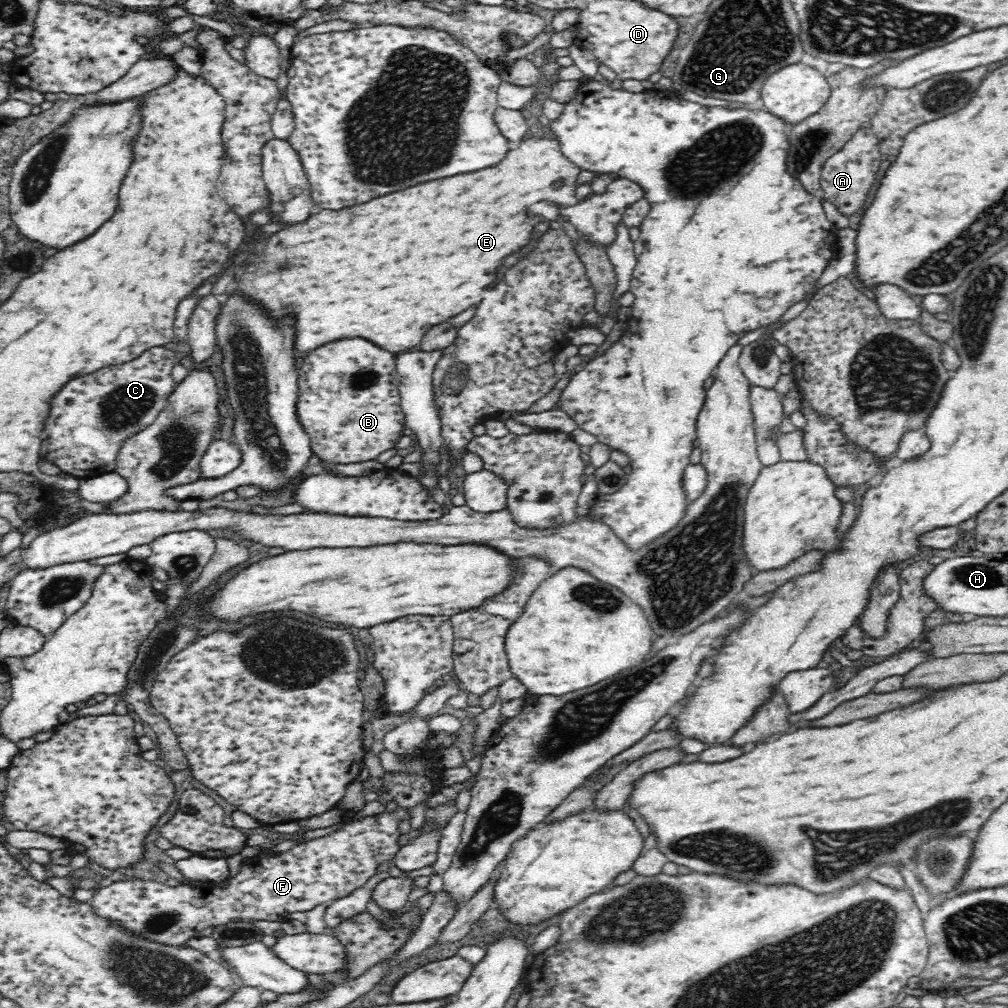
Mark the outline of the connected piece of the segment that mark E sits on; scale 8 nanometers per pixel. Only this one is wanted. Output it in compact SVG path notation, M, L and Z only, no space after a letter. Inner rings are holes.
M532 137L528 140L522 140L512 146L504 162L490 170L478 170L478 174L464 174L458 178L446 178L438 182L426 182L422 186L414 186L410 190L402 190L398 194L388 194L386 198L374 198L372 202L366 202L362 206L352 206L350 210L320 210L318 214L312 214L306 222L288 226L280 232L274 232L264 239L264 246L260 252L254 252L252 260L248 254L244 274L240 274L236 282L236 294L240 294L244 300L258 304L272 322L280 322L276 326L282 326L282 318L290 318L294 324L294 350L298 352L312 353L330 342L346 340L346 338L364 338L368 342L374 342L382 350L387 350L392 354L404 353L418 346L422 342L422 336L436 324L446 322L448 318L460 314L462 310L470 308L474 298L482 288L492 284L496 280L498 268L502 266L504 258L518 252L522 246L526 246L530 240L531 233L536 224L542 220L540 214L530 212L529 209L538 202L546 202L558 209L574 206L577 203L575 198L575 188L578 185L576 178L582 170L579 170L573 162L570 162L559 149L559 144L553 138Z

